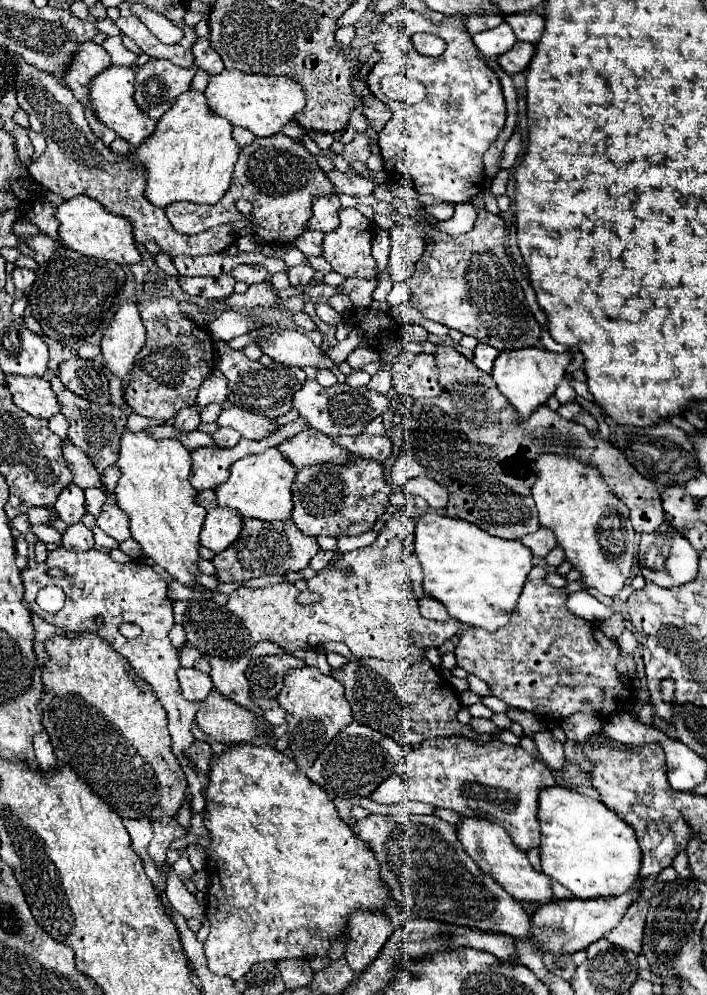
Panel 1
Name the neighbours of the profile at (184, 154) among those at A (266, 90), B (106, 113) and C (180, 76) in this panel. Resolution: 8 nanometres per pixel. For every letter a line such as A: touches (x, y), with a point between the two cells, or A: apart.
A: touches (214, 113)
B: touches (147, 136)
C: touches (173, 103)

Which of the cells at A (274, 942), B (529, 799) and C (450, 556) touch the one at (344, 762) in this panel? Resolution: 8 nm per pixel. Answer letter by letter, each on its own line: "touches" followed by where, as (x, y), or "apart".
A: touches (318, 785)
B: touches (400, 759)
C: apart

